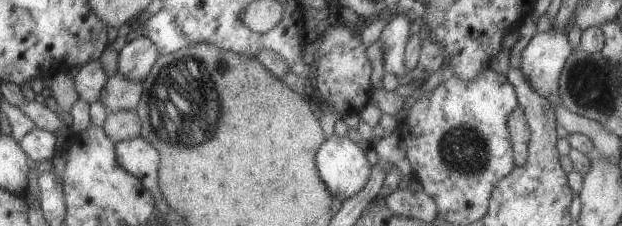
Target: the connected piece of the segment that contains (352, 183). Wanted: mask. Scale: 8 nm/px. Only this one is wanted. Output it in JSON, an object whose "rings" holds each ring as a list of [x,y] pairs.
{"rings":[[[334,134],[319,147],[317,170],[332,196],[343,202],[367,184],[372,165],[365,154],[365,150],[346,135]]]}

